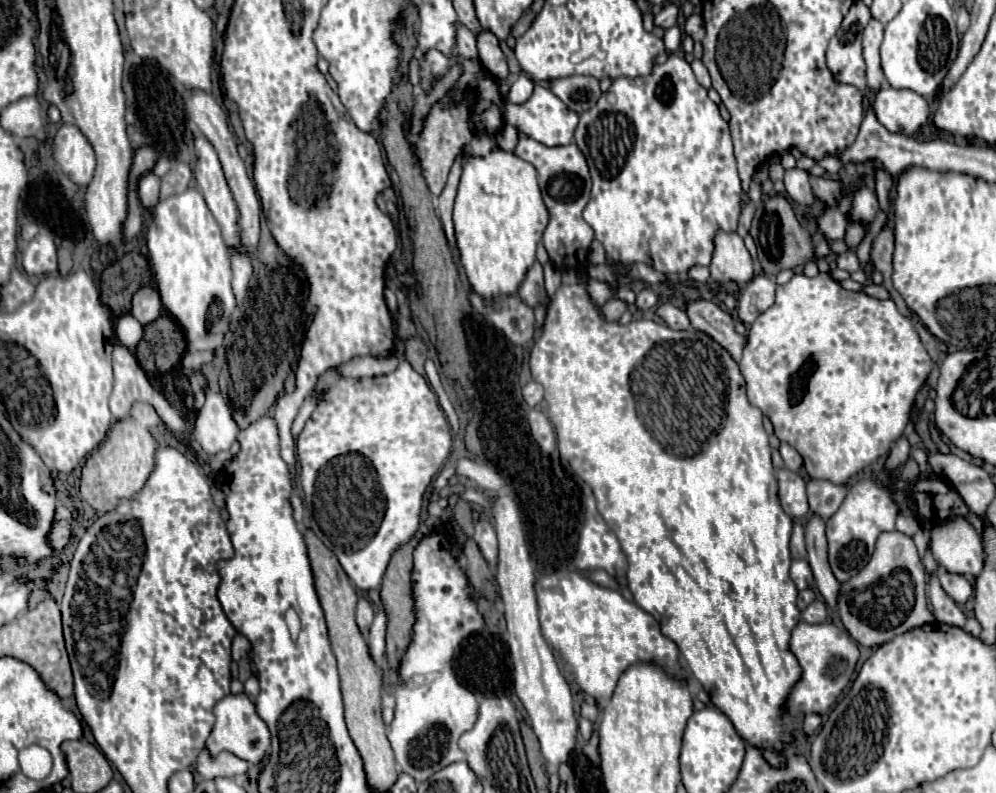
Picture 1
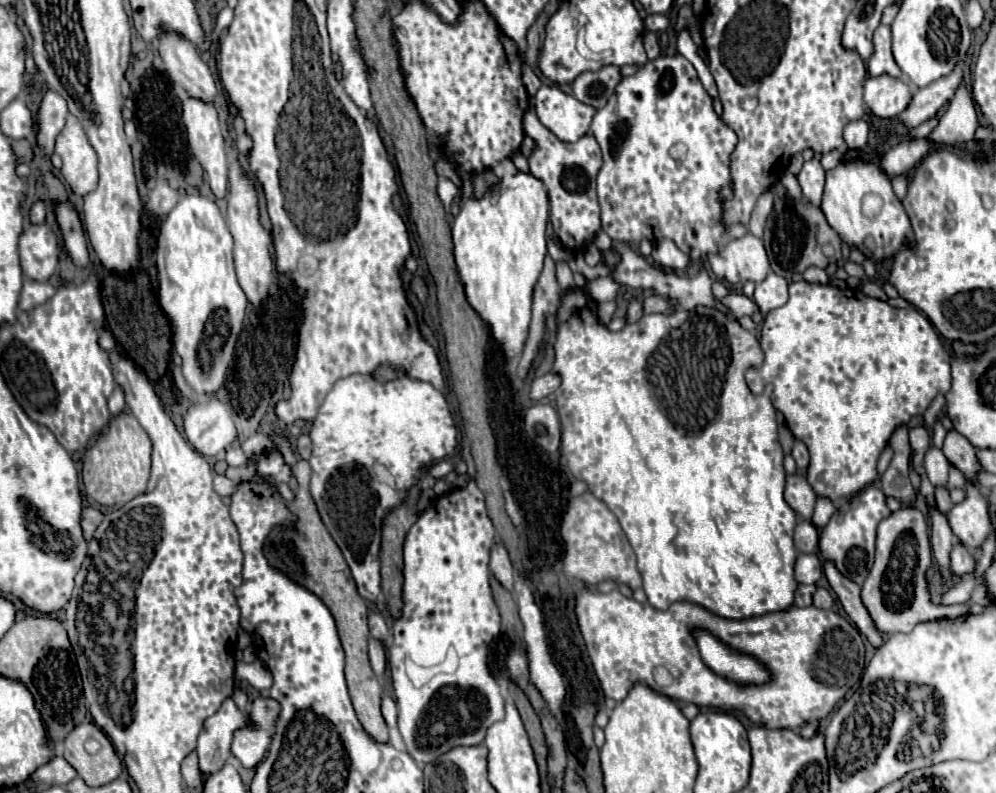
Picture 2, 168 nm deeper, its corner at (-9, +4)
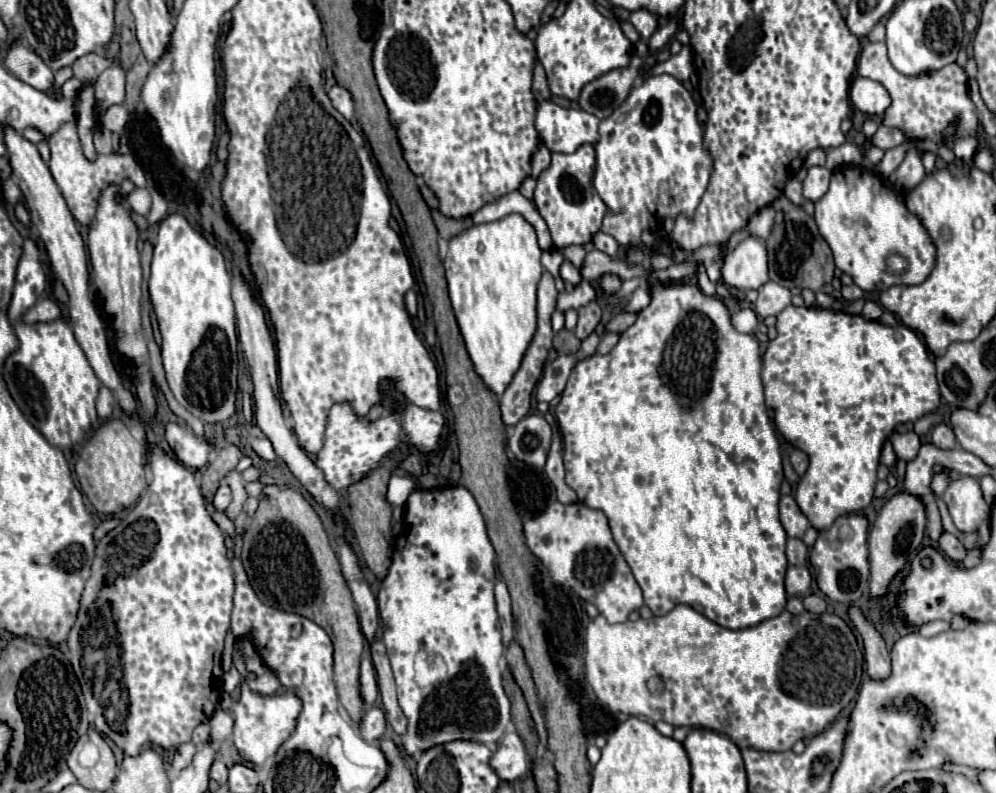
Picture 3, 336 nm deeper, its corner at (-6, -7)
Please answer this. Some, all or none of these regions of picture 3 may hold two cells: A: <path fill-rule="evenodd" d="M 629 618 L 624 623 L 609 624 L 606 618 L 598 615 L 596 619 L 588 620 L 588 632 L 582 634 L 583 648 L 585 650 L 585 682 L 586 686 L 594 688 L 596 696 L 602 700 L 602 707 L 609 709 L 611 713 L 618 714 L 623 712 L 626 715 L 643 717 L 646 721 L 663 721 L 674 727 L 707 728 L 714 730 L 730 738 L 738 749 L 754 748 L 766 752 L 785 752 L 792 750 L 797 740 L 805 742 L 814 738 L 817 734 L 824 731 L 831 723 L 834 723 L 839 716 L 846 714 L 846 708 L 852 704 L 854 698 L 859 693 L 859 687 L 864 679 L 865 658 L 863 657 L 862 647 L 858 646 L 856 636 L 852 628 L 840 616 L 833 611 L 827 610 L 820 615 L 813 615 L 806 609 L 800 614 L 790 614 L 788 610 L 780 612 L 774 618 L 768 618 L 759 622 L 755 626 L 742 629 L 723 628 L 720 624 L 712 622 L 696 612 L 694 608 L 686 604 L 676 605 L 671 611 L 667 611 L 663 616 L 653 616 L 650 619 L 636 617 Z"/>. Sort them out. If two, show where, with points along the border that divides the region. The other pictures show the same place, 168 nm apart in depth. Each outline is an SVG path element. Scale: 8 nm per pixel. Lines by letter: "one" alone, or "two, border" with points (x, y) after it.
A: one

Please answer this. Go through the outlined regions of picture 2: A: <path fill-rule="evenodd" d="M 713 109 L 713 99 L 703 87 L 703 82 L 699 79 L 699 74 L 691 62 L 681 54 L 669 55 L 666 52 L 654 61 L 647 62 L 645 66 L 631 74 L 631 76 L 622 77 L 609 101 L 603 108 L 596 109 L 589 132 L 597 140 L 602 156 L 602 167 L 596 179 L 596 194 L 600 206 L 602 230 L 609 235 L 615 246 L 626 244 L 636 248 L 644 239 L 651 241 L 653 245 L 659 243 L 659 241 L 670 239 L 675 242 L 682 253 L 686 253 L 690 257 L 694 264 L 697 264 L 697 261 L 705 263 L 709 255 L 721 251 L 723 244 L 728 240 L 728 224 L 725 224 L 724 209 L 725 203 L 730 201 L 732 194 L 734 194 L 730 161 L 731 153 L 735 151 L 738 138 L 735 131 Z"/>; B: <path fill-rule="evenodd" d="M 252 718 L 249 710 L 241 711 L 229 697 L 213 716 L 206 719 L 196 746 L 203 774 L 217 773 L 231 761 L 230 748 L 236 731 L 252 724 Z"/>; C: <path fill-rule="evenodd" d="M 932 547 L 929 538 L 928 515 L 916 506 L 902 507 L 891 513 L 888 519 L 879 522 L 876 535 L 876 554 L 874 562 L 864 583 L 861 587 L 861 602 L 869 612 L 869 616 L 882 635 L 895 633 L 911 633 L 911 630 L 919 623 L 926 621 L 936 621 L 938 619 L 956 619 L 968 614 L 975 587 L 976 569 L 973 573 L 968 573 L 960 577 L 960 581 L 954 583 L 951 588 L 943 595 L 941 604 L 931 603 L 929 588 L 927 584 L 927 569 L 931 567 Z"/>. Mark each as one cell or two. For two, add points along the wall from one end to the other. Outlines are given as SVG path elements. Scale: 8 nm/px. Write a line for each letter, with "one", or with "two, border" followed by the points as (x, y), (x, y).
A: one
B: one
C: two, border (969, 602), (955, 604), (941, 604)

